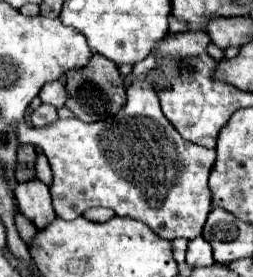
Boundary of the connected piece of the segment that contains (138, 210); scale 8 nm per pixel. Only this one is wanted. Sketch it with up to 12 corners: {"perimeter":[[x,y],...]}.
{"perimeter":[[142,79],[110,121],[18,125],[60,219],[90,207],[200,235],[216,151]]}

